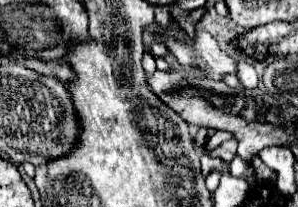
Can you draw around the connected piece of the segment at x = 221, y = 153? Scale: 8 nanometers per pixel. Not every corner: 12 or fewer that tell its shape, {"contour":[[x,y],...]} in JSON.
{"contour":[[236,139],[222,142],[210,152],[230,163],[236,156]]}

